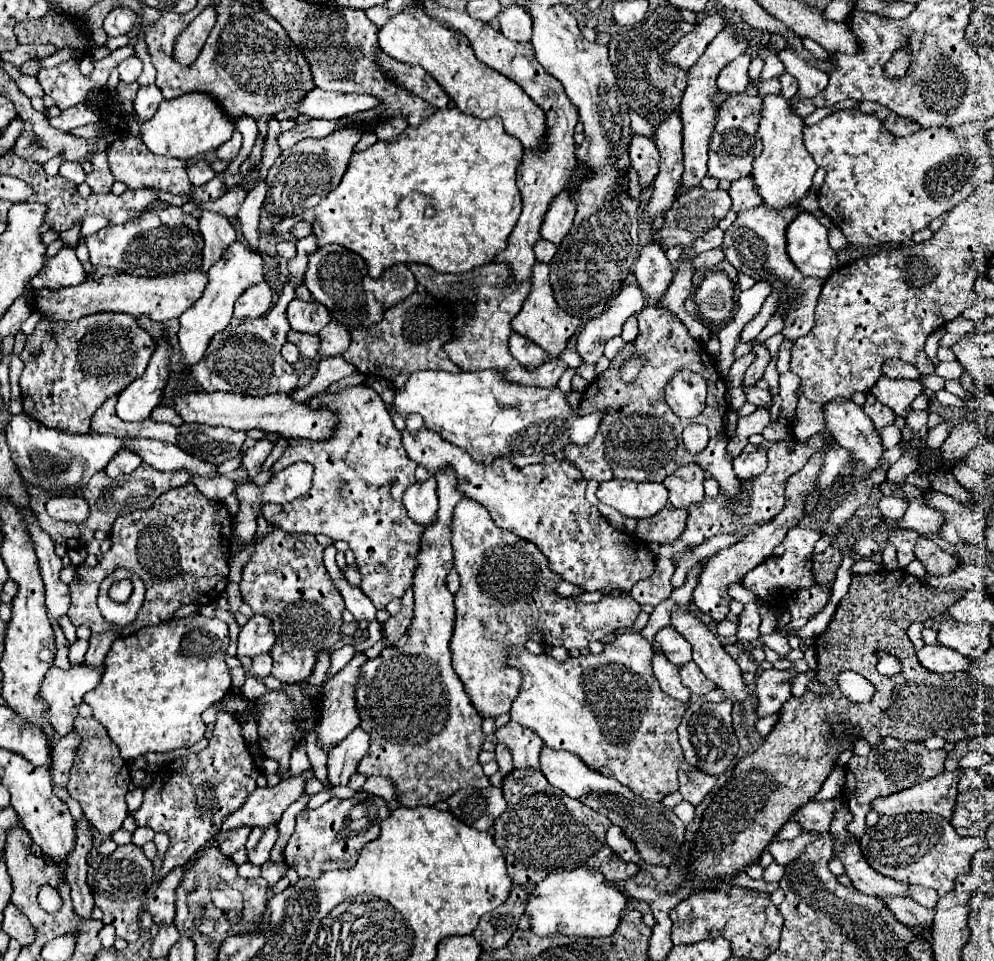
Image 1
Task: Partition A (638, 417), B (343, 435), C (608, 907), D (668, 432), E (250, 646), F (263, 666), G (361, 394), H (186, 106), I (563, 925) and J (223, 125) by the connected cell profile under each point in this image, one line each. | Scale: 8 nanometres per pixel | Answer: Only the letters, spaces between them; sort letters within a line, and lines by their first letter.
A D
B G
C I
E
F
H J

